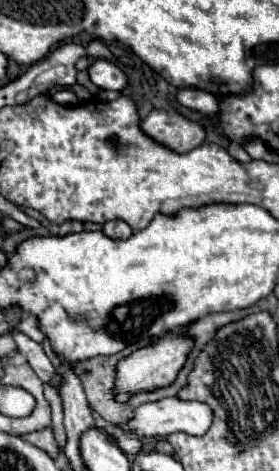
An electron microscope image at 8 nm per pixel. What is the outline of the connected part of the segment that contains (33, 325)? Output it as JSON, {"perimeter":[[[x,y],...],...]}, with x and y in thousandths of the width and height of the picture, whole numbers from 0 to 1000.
{"perimeter":[[[82,669],[82,682],[61,694],[68,703],[90,703],[90,711],[104,711],[111,720],[133,720],[140,728],[154,724],[147,703],[133,703],[133,677],[118,677],[118,669]]]}

